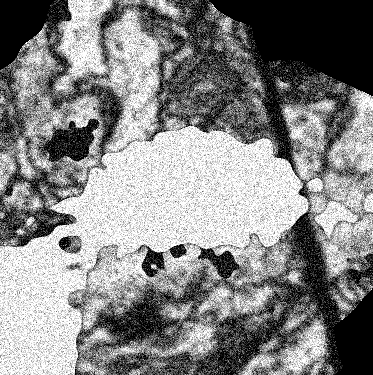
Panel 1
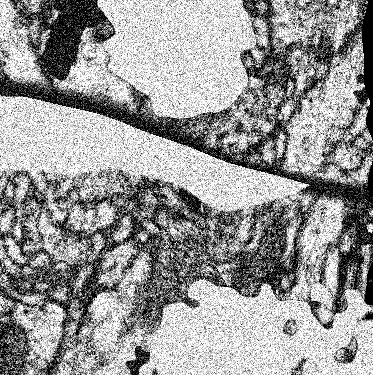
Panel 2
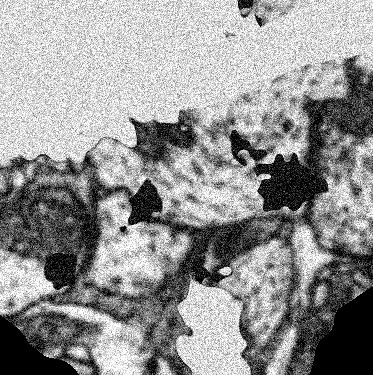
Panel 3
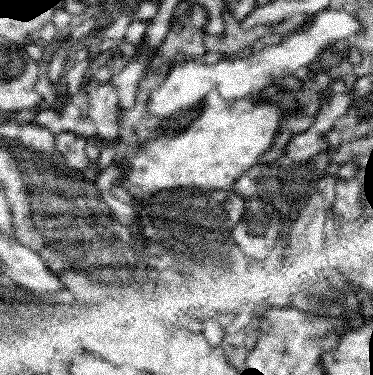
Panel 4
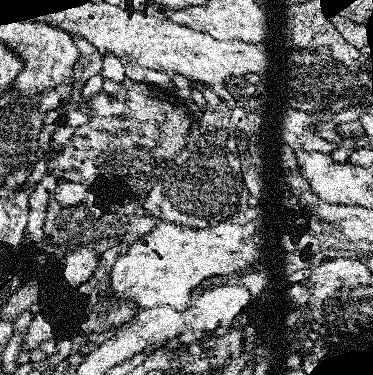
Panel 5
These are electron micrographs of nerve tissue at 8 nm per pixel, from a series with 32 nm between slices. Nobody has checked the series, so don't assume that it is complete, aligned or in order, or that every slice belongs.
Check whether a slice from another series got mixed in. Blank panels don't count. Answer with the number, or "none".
3

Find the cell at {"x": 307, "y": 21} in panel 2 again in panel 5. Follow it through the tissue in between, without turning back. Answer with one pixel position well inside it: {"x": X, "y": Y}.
{"x": 49, "y": 56}

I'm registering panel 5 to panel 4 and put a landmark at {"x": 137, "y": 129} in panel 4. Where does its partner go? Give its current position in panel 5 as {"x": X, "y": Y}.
{"x": 254, "y": 275}

